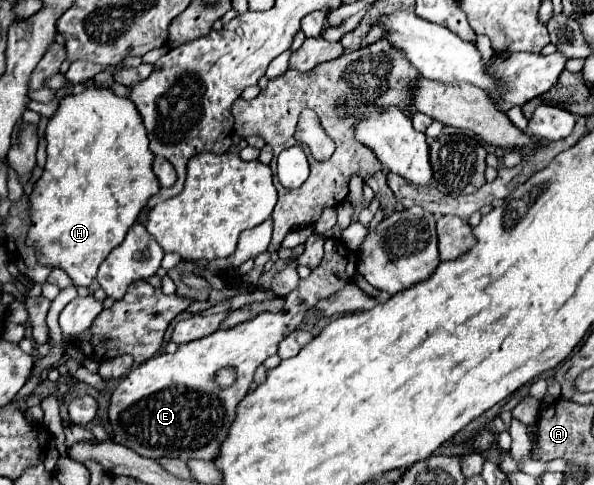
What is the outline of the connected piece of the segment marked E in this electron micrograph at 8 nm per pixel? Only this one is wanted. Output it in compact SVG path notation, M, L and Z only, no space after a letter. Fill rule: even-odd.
M327 239L319 267L315 267L307 279L299 281L299 291L295 289L285 297L285 307L281 311L263 311L255 319L239 323L229 331L219 329L203 339L183 343L173 355L155 355L137 365L121 379L111 395L109 423L113 441L151 459L167 455L183 461L191 457L211 461L211 457L217 455L217 445L221 445L221 439L225 439L225 433L233 423L237 403L249 391L255 369L267 357L277 353L279 341L303 323L305 315L317 307L317 301L343 289L355 273L355 251L349 251L337 239ZM227 365L237 369L237 379L229 389L221 391L211 377L217 369Z

